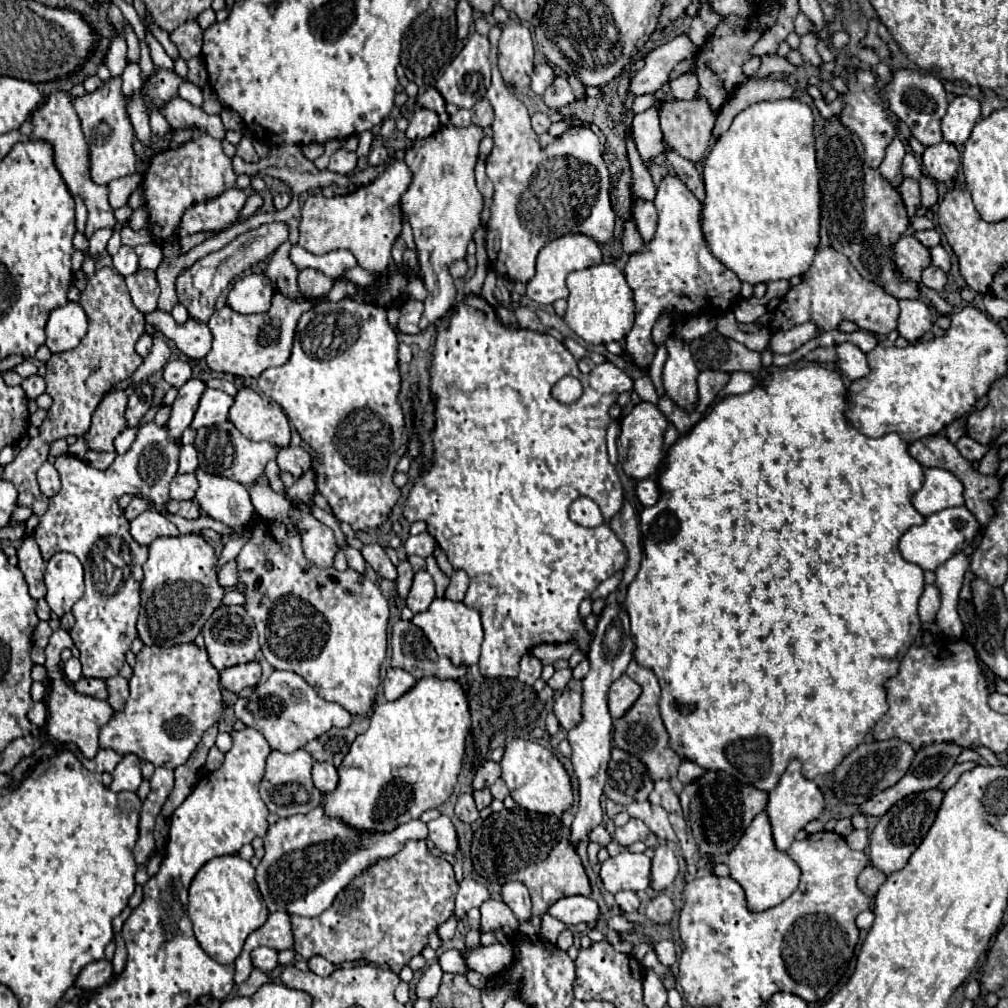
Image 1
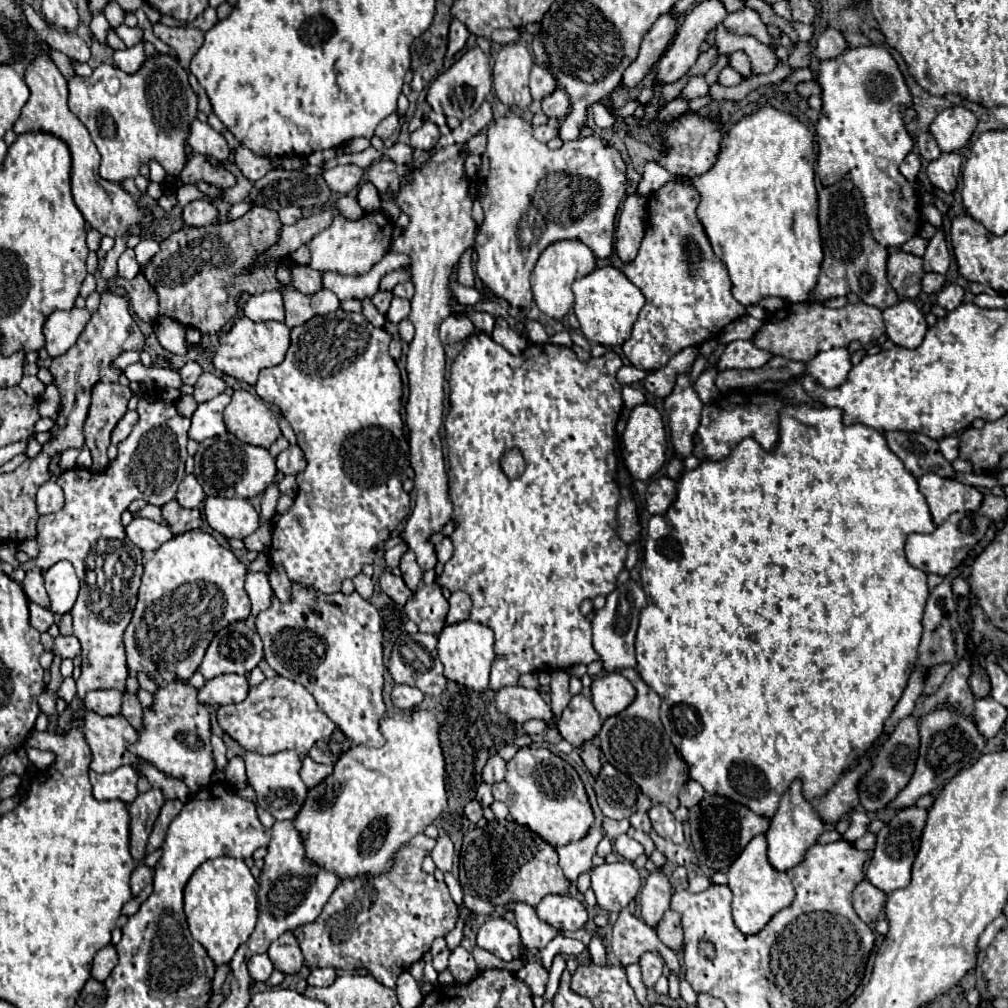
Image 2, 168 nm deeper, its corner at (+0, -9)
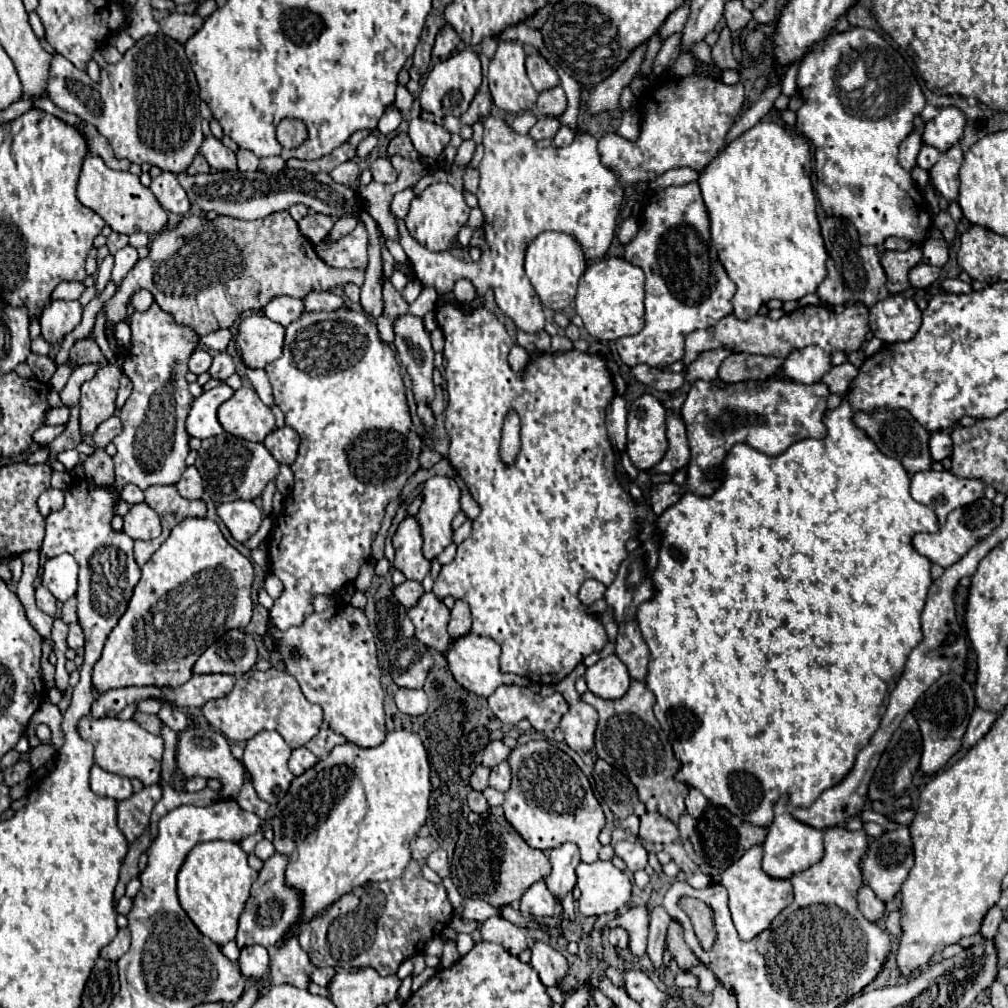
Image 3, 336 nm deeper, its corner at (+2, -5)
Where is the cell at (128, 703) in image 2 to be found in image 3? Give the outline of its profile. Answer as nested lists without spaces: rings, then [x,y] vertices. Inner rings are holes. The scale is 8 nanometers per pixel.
[[[137,712],[135,716],[133,716],[133,720],[141,726],[141,728],[145,728],[147,732],[151,732],[151,734],[161,734],[161,728],[163,728],[163,722],[157,718],[157,716],[153,716],[153,714],[141,714],[141,712]]]

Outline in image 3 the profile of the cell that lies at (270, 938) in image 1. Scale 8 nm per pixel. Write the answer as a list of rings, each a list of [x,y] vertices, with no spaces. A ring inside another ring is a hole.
[[[295,936],[269,948],[269,956],[271,956],[271,972],[269,972],[271,984],[291,984],[301,990],[309,988],[315,966],[311,964],[307,952],[299,946]]]

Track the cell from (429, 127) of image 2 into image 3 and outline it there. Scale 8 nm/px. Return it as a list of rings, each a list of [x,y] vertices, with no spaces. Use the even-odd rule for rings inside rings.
[[[423,118],[411,120],[409,136],[411,136],[411,142],[417,148],[417,152],[421,156],[431,156],[431,158],[437,158],[445,150],[445,146],[449,144],[449,138],[451,138],[451,134],[443,126],[435,124],[435,122],[427,122]]]

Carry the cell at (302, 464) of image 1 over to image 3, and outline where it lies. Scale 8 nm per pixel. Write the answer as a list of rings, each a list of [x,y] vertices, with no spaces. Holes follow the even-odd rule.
[[[283,426],[283,428],[275,428],[265,440],[263,440],[265,448],[271,452],[271,456],[279,462],[279,464],[291,464],[297,456],[297,448],[299,448],[299,434],[291,428],[291,426]]]

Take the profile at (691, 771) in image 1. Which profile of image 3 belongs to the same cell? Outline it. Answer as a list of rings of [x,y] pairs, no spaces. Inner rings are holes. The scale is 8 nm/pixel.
[[[695,788],[689,790],[689,796],[687,796],[685,804],[687,804],[689,816],[693,816],[693,818],[701,818],[701,814],[703,814],[703,812],[707,810],[707,806],[709,806],[707,798],[705,798],[699,790],[695,790]]]

